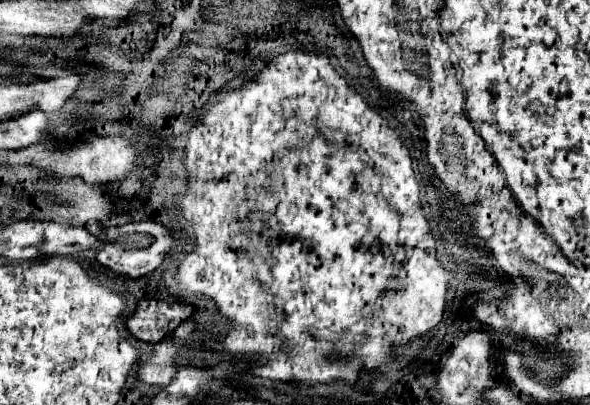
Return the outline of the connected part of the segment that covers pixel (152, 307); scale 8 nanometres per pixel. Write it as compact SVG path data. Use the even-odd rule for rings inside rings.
M143 299L139 301L137 311L127 319L127 329L141 341L159 343L193 313L195 307L189 303L165 303L159 299Z

